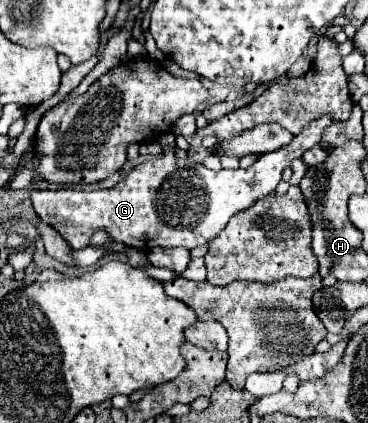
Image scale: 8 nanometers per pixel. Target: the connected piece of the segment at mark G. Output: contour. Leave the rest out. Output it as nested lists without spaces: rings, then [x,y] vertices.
[[[329,117],[317,119],[299,133],[291,145],[275,153],[259,155],[249,169],[223,169],[215,173],[193,159],[179,159],[175,153],[163,153],[157,159],[137,165],[111,189],[31,191],[31,201],[41,221],[51,225],[73,249],[89,247],[91,235],[99,229],[113,241],[143,253],[149,253],[153,247],[195,249],[207,245],[219,231],[223,231],[235,213],[249,209],[255,201],[273,193],[281,181],[283,169],[291,167],[293,159],[315,147],[327,125],[331,125]]]

